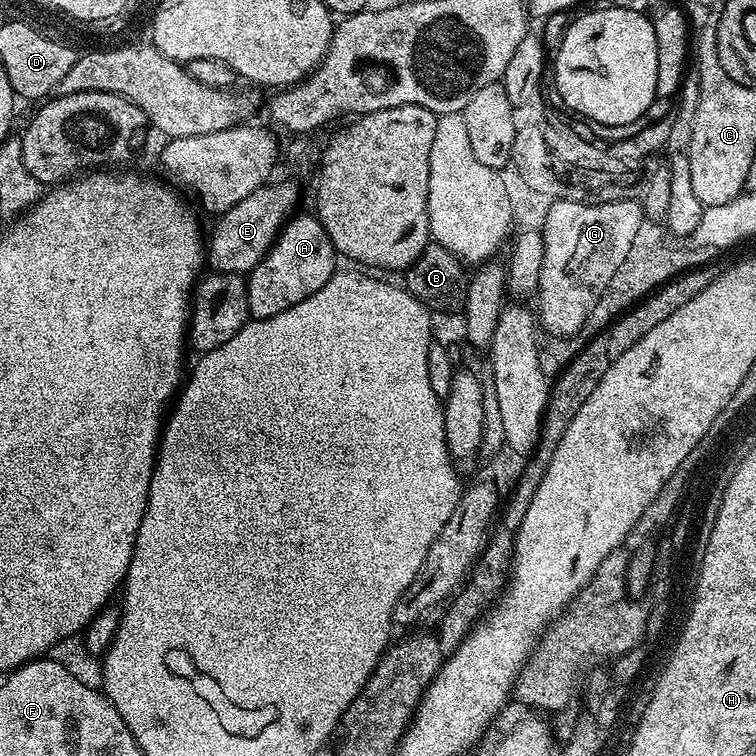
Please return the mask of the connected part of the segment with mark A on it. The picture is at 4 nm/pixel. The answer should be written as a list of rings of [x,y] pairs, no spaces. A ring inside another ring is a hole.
[[[293,215],[279,231],[272,248],[255,269],[247,273],[248,311],[253,320],[274,318],[274,314],[282,314],[282,310],[290,310],[290,306],[298,306],[302,298],[310,298],[314,290],[322,290],[326,282],[338,271],[338,253],[330,242],[330,234],[322,226],[315,215]]]

